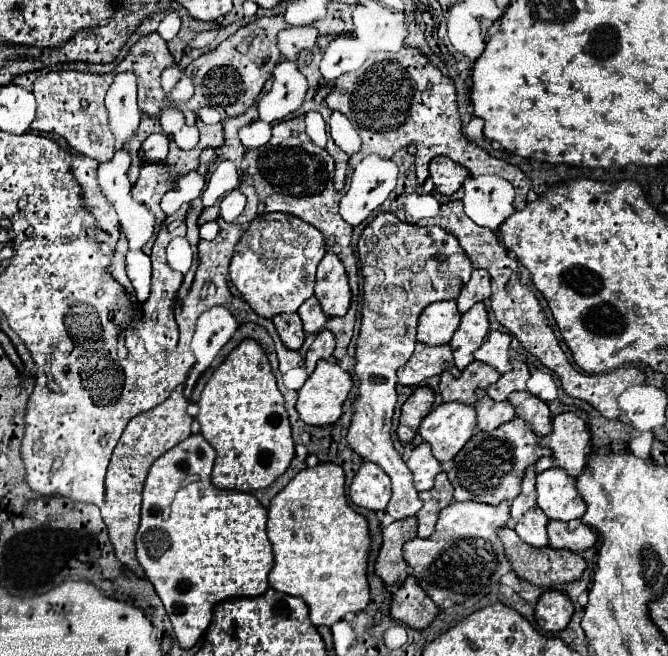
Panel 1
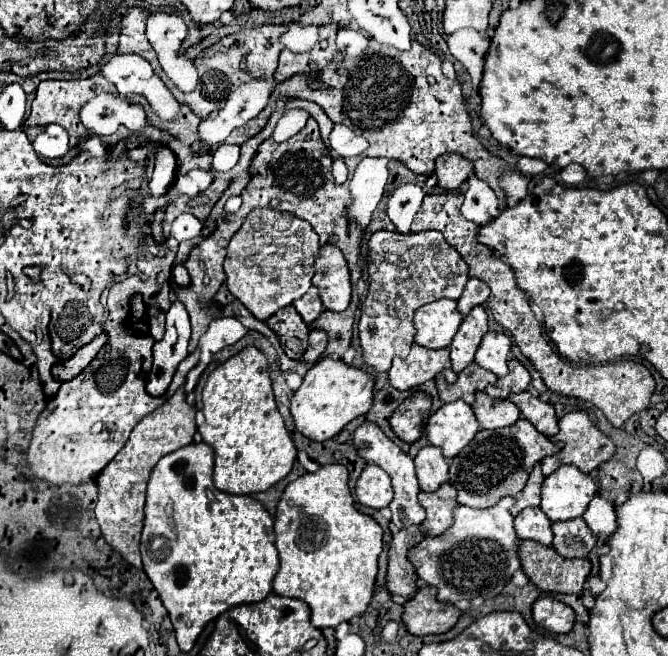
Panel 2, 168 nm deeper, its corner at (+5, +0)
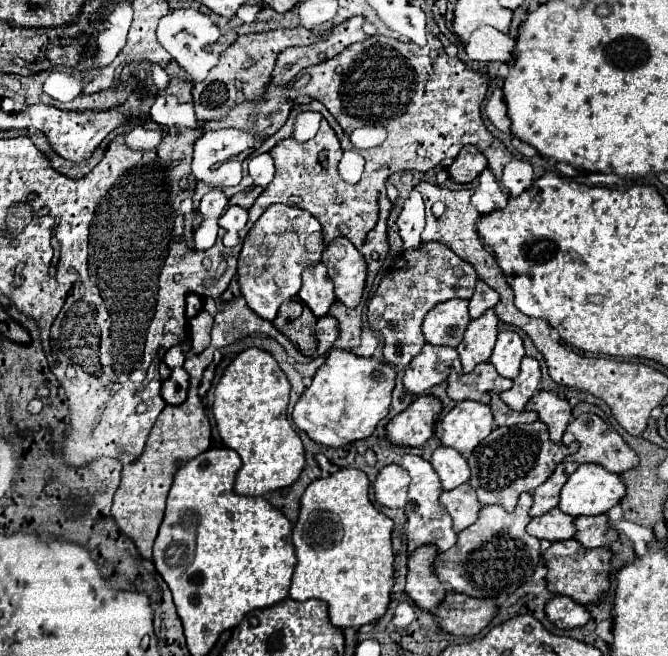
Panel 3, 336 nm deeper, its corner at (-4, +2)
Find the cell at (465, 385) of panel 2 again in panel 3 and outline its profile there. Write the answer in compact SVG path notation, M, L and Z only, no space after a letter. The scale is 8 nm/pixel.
M490 362L478 364L470 374L456 374L448 376L448 396L456 402L460 400L478 400L488 404L490 394L500 394L510 390L512 380L502 378Z

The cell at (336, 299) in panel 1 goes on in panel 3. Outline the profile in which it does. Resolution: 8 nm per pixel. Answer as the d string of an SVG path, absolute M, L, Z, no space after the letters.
M340 236L324 248L322 262L326 264L330 280L334 282L336 298L348 308L356 308L362 300L362 292L366 286L364 256L348 238Z

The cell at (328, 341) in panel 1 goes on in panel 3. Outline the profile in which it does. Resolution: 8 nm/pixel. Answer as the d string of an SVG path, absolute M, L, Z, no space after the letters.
M322 316L316 322L316 340L318 340L318 348L316 352L320 356L328 354L332 350L334 340L338 338L338 320L334 316Z

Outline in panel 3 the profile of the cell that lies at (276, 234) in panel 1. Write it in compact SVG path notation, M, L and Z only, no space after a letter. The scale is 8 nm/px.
M282 204L270 206L246 236L238 258L238 284L248 306L260 318L272 322L280 304L298 294L302 270L318 264L322 250L322 226L312 214Z

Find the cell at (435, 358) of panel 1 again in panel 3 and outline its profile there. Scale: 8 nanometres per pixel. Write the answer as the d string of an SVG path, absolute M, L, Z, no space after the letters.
M424 344L422 352L406 366L402 378L404 388L412 394L422 394L424 390L444 382L452 372L452 360L456 358L458 352L454 348Z

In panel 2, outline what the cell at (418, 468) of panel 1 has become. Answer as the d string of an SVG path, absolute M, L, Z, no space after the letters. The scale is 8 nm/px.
M437 446L421 448L419 454L415 456L415 472L417 472L419 488L423 492L433 492L443 482L447 482L449 464L447 464L447 458L443 456L441 448L437 448Z

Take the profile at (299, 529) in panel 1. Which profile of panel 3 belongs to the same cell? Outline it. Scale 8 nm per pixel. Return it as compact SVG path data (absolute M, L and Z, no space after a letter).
M344 468L328 478L314 480L300 502L300 516L292 532L298 566L290 586L292 600L318 598L328 604L336 628L360 628L382 618L394 584L392 520L374 508L368 498L368 476Z

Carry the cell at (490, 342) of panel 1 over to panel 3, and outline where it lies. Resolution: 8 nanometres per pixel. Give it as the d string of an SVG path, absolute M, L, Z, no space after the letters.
M500 332L490 364L498 370L500 376L514 380L520 374L520 360L524 358L524 344L516 332Z

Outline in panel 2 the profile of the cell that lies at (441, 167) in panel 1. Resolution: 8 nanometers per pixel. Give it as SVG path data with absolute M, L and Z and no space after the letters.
M445 154L435 160L437 186L443 190L459 188L473 174L473 164L457 154Z

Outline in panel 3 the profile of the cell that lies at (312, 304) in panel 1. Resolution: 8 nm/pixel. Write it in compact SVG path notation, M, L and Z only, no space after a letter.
M322 262L302 272L302 288L298 296L308 304L308 308L314 312L316 318L326 316L334 298L334 286L328 278L328 270Z

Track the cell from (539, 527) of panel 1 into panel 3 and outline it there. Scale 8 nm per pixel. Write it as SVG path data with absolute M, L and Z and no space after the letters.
M554 508L554 510L546 512L546 516L532 518L526 530L528 530L528 534L532 534L540 540L548 540L548 542L570 540L576 534L574 518L566 512L562 512L560 508Z

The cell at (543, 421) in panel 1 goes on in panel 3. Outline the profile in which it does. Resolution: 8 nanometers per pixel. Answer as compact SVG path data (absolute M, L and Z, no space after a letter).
M538 392L528 404L528 410L538 412L540 420L548 426L550 430L550 440L560 442L562 434L566 432L566 426L572 418L572 406L568 400L560 398L554 392Z

